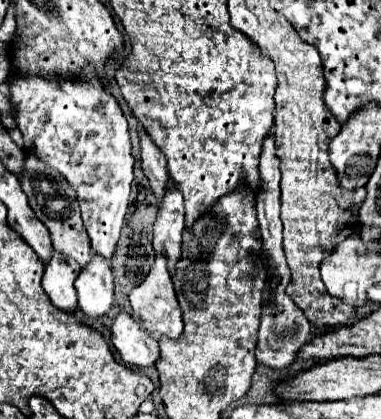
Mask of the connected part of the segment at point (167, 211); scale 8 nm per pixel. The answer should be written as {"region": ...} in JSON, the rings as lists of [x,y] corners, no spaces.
{"region":[[[169,181],[169,193],[165,193],[165,201],[159,203],[159,213],[153,223],[153,247],[157,253],[167,257],[171,269],[181,257],[181,233],[185,227],[185,205],[181,193],[175,189],[173,181]]]}

